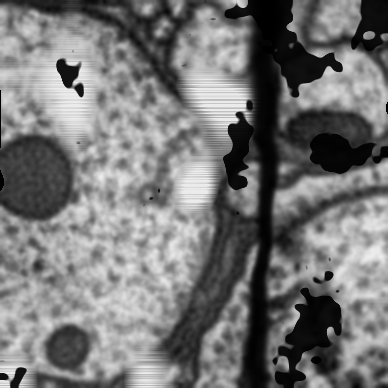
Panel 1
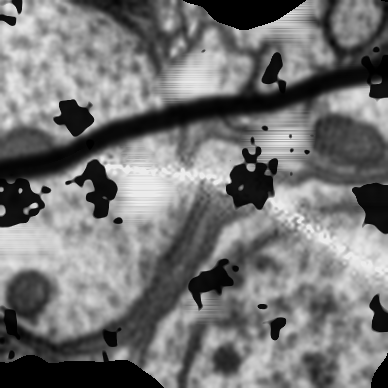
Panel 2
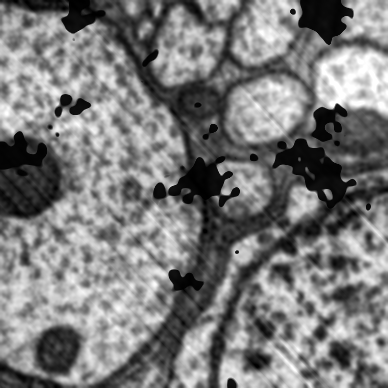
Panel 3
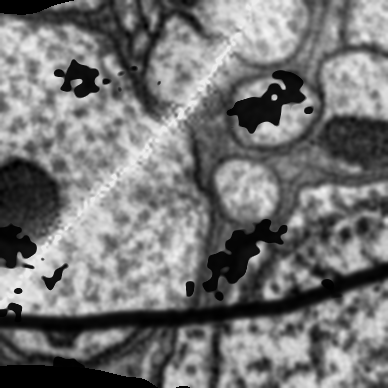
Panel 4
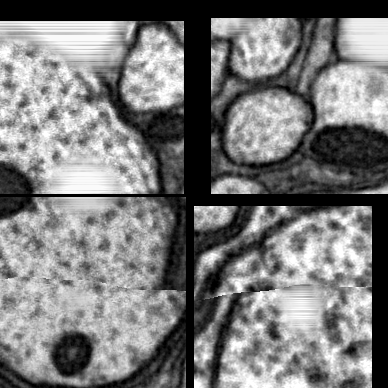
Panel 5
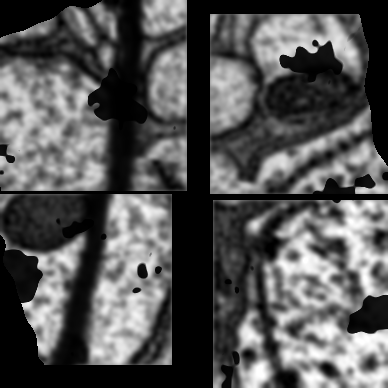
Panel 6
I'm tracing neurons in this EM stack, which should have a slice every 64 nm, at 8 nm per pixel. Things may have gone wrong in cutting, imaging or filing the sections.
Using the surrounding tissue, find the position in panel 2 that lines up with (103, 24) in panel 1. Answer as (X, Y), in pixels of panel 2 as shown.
(123, 31)

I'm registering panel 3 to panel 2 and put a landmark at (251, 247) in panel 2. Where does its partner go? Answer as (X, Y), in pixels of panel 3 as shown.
(263, 257)

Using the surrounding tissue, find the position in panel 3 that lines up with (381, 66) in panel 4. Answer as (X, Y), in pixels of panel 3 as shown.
(374, 58)

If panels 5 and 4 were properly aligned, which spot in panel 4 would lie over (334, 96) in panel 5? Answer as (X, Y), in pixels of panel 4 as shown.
(343, 85)

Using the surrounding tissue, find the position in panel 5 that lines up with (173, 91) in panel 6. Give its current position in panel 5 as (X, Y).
(248, 133)

